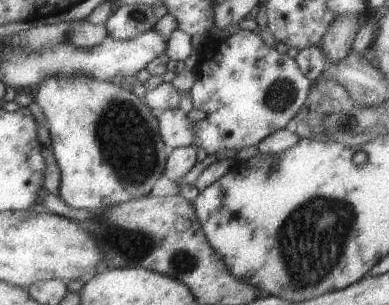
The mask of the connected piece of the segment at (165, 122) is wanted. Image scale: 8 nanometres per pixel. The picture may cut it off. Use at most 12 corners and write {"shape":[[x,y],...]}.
{"shape":[[182,109],[157,117],[169,150],[194,145],[194,123]]}

